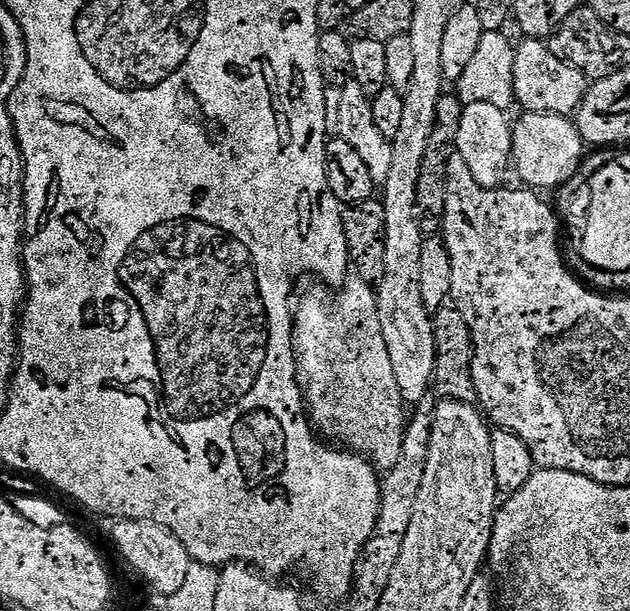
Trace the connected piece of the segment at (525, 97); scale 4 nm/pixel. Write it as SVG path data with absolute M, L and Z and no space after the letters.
M521 39L521 44L515 45L515 58L513 68L513 94L515 103L522 106L524 112L545 112L555 116L571 117L580 107L584 96L588 93L590 80L580 69L562 62L562 58L554 58L551 47L544 40Z

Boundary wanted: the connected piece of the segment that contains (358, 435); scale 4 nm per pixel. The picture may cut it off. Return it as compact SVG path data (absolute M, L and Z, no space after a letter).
M359 278L345 279L342 286L333 290L331 287L325 286L323 283L316 282L313 288L308 288L300 296L300 305L295 305L294 321L292 323L292 348L296 351L296 370L299 376L301 389L310 384L310 396L314 402L314 408L320 420L315 427L321 433L325 430L334 430L334 426L344 426L340 430L344 430L344 438L346 442L352 442L358 446L358 450L364 450L364 457L367 458L381 473L387 474L392 471L394 466L398 466L398 457L402 455L402 438L404 437L404 429L408 427L409 417L404 416L406 403L403 394L399 390L398 381L396 381L394 369L390 364L390 354L387 353L385 339L382 334L381 323L379 322L377 293L374 291L373 285L360 280Z

